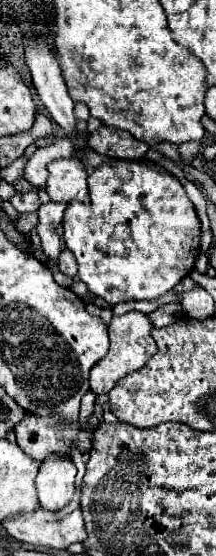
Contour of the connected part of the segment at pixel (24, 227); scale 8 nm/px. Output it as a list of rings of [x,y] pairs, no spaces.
[[[26,213],[26,215],[18,215],[16,227],[22,235],[28,235],[36,227],[36,223],[38,223],[38,215],[36,213]]]

